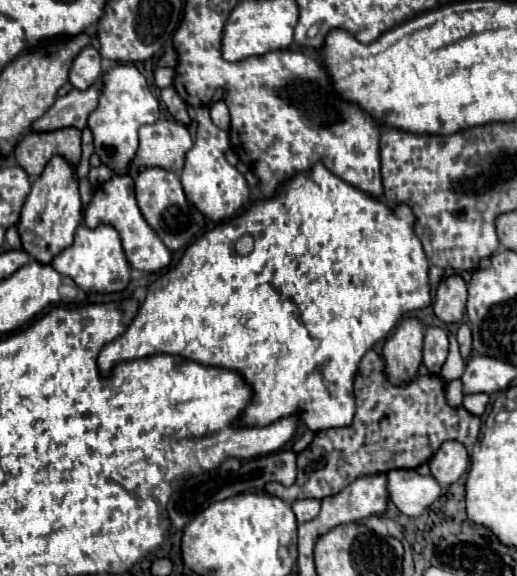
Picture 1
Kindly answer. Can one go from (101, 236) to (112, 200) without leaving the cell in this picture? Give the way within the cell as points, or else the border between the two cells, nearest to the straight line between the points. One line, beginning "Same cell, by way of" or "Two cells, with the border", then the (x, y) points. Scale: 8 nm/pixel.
Two cells, with the border (82, 221), (91, 228), (96, 228), (102, 223), (115, 227), (116, 231), (120, 234), (126, 259), (128, 259), (128, 263), (130, 263), (134, 272)

